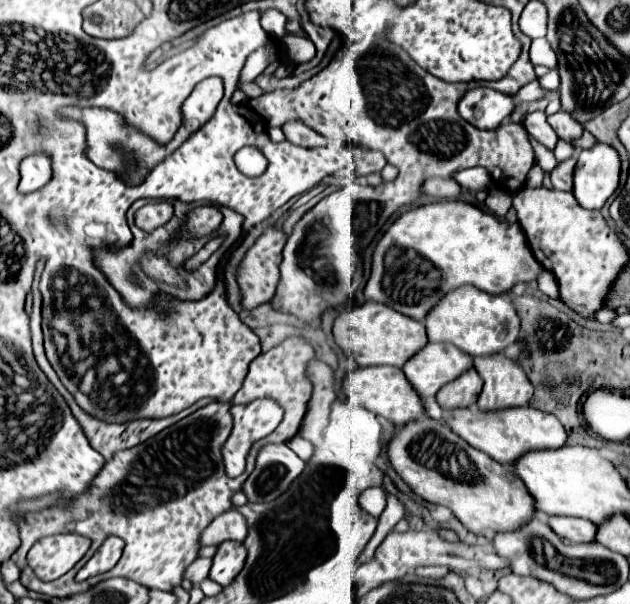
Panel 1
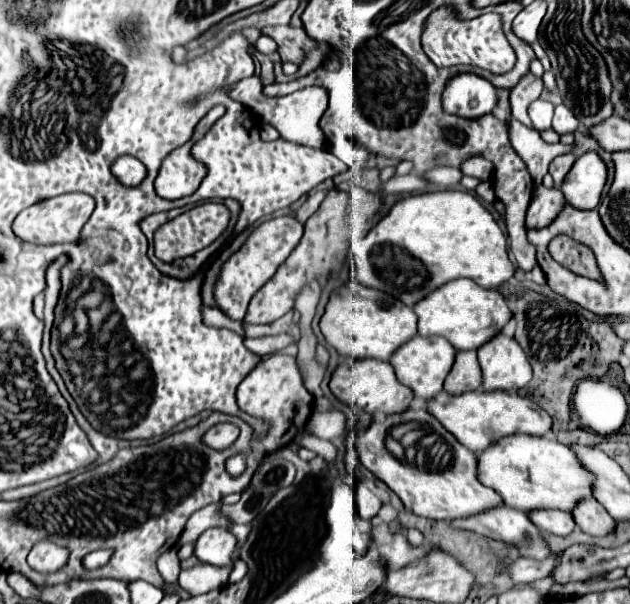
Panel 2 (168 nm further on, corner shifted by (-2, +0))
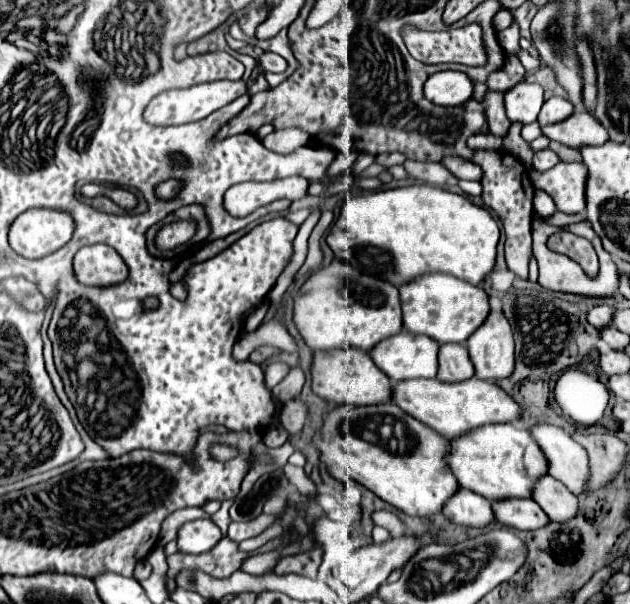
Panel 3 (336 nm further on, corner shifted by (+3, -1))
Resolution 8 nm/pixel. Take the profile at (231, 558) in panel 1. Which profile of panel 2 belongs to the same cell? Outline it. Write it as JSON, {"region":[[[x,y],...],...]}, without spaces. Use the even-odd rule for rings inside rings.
{"region":[[[224,527],[206,529],[194,543],[194,555],[208,565],[228,565],[236,553],[236,537]]]}

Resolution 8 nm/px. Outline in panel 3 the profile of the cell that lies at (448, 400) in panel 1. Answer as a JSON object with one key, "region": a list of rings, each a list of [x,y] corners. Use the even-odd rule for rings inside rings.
{"region":[[[443,344],[439,348],[439,374],[441,382],[463,382],[473,378],[473,364],[465,344]]]}

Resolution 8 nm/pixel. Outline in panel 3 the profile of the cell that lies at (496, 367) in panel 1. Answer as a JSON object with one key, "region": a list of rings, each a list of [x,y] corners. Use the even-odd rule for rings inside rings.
{"region":[[[501,312],[489,314],[485,324],[467,340],[467,348],[479,380],[497,382],[513,374],[513,334],[507,318]]]}

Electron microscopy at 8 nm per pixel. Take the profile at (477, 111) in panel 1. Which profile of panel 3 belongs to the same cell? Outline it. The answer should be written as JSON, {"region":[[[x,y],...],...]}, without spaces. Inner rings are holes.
{"region":[[[437,72],[425,82],[425,98],[437,106],[461,106],[473,98],[473,82],[463,72]]]}

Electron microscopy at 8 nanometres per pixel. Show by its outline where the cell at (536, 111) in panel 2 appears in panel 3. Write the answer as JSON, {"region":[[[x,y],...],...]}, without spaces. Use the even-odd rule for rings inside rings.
{"region":[[[521,82],[515,88],[511,88],[509,92],[505,92],[505,108],[507,108],[507,116],[515,122],[523,122],[523,124],[531,124],[537,120],[541,104],[543,104],[543,88],[539,84],[529,84],[529,82]]]}

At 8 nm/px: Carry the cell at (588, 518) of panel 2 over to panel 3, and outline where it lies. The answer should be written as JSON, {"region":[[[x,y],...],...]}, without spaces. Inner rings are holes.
{"region":[[[543,476],[533,492],[533,500],[545,510],[545,514],[553,522],[569,520],[569,516],[577,514],[579,500],[553,476]]]}

